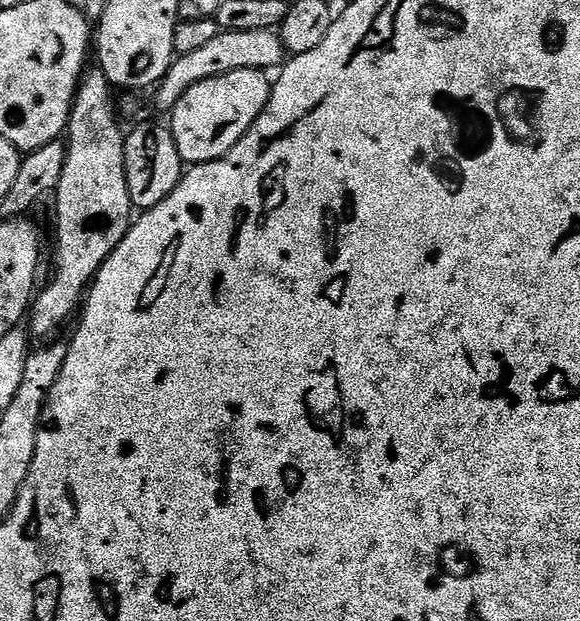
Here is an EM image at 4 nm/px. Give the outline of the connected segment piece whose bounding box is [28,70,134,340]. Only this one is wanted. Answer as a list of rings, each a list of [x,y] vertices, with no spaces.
[[[99,70],[89,71],[85,77],[81,80],[78,91],[76,92],[75,102],[72,104],[71,108],[71,118],[68,120],[68,127],[66,129],[66,149],[65,158],[62,170],[62,176],[59,178],[59,186],[56,187],[54,193],[54,201],[56,200],[56,236],[54,238],[54,276],[51,278],[50,282],[47,284],[46,288],[40,293],[40,291],[35,295],[33,302],[30,306],[30,311],[28,314],[28,325],[29,333],[36,339],[42,338],[41,340],[49,339],[52,335],[72,314],[75,315],[87,288],[91,285],[92,279],[95,277],[96,272],[103,264],[106,257],[111,256],[113,250],[120,244],[122,238],[128,231],[132,217],[130,214],[133,213],[133,206],[130,202],[129,190],[126,186],[125,180],[125,156],[124,156],[124,141],[125,135],[118,124],[117,109],[114,105],[114,100],[112,104],[112,86],[108,83],[108,79],[105,78],[104,73]]]

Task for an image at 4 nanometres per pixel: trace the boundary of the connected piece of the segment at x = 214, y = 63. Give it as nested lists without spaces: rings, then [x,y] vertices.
[[[245,30],[242,32],[218,33],[209,44],[205,44],[190,54],[176,56],[170,70],[155,85],[156,104],[164,111],[171,113],[172,107],[180,101],[182,94],[190,90],[190,86],[198,86],[198,82],[206,82],[206,78],[218,78],[222,74],[234,74],[234,70],[258,70],[268,72],[276,70],[285,63],[284,44],[280,41],[280,33],[276,30]]]

